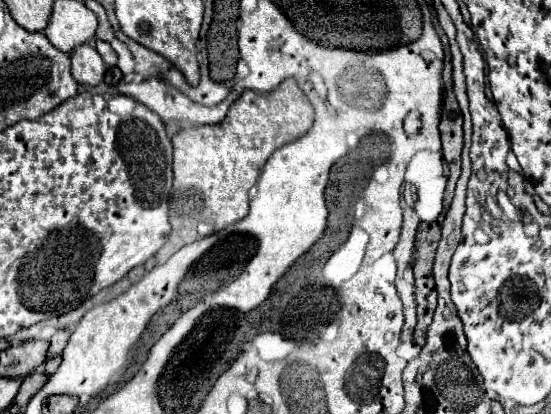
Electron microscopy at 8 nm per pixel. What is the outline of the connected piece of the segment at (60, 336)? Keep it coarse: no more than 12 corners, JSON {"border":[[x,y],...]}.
{"border":[[66,330],[56,332],[50,340],[48,358],[60,356],[70,332]]}

